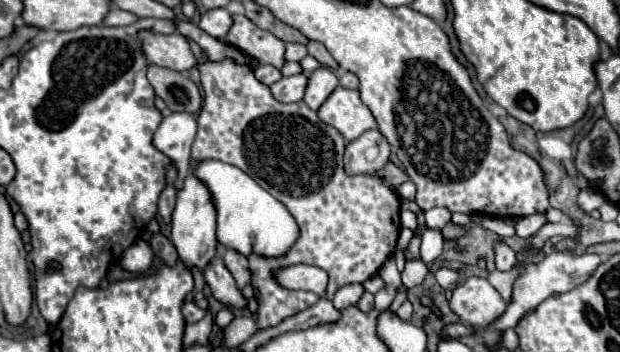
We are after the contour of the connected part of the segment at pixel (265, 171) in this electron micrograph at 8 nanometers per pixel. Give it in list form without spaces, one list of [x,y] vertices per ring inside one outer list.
[[[206,61],[198,67],[202,75],[202,85],[206,91],[204,105],[198,117],[198,135],[192,145],[192,165],[202,159],[218,159],[224,163],[232,163],[240,167],[244,173],[248,173],[262,189],[272,193],[278,201],[282,201],[288,211],[294,215],[300,237],[294,243],[294,247],[288,251],[288,255],[280,259],[264,259],[258,255],[250,255],[250,271],[254,277],[254,295],[258,299],[258,319],[256,331],[266,329],[272,325],[278,325],[286,317],[292,317],[314,303],[318,303],[318,295],[310,291],[290,291],[282,287],[274,273],[298,263],[304,265],[316,265],[324,269],[330,277],[326,299],[334,299],[334,293],[348,285],[348,283],[364,283],[370,277],[374,277],[382,265],[388,261],[388,257],[396,251],[396,241],[400,233],[400,195],[398,187],[408,181],[408,173],[394,165],[386,163],[380,171],[372,175],[348,175],[344,171],[342,155],[346,147],[346,139],[328,123],[324,123],[304,101],[296,103],[280,103],[272,97],[270,87],[260,83],[252,71],[244,65],[236,65],[232,61],[220,61],[212,63]]]

